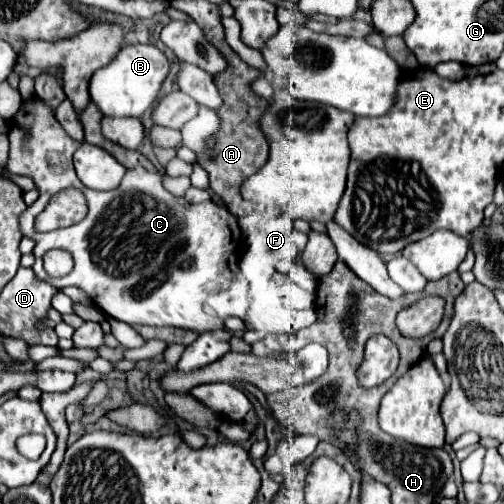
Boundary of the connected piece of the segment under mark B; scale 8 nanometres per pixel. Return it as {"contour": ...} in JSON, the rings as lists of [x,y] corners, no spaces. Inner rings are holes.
{"contour":[[[128,45],[116,55],[110,65],[92,75],[90,97],[106,117],[142,117],[156,101],[168,73],[170,61],[158,47]]]}

